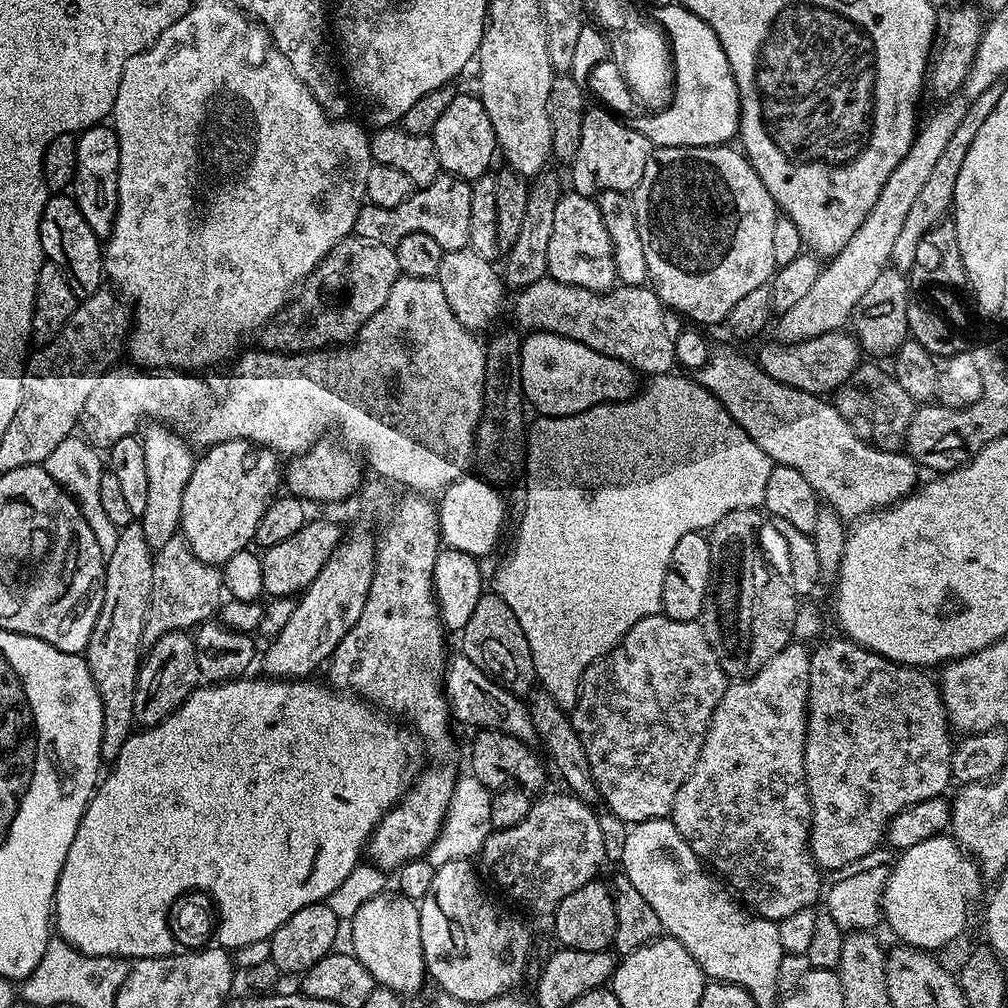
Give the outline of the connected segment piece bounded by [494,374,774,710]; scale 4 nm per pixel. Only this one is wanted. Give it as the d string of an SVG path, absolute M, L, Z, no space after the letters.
M665 374L665 375L663 375L663 376L654 376L654 377L651 377L651 379L649 379L649 380L648 380L648 381L647 381L647 383L648 383L648 385L646 385L646 386L645 386L645 388L644 388L644 385L643 385L643 387L641 387L641 388L640 388L640 389L639 389L639 392L638 392L638 394L637 394L637 395L635 395L635 396L633 396L633 397L632 397L632 399L630 399L630 400L619 400L619 402L617 402L617 404L599 404L599 405L598 405L598 406L594 406L594 407L593 407L593 408L591 408L591 409L590 409L590 410L586 410L586 411L585 411L585 412L579 412L579 413L578 413L578 414L574 414L574 415L573 415L573 416L545 416L545 417L543 417L543 418L536 418L536 421L534 421L534 422L533 422L533 424L532 424L532 421L531 421L531 424L530 424L530 427L529 427L529 428L528 428L528 429L527 429L527 432L526 432L526 475L525 475L525 476L524 476L524 477L523 477L523 480L524 480L524 479L525 479L525 480L524 480L524 513L522 513L522 514L521 514L521 516L520 516L520 537L518 537L518 538L517 538L517 540L516 540L516 545L514 545L514 546L513 546L513 548L512 548L512 553L510 553L510 554L509 554L509 556L508 556L508 561L506 561L506 562L505 562L505 564L504 564L504 565L502 565L502 566L501 566L501 568L500 568L500 569L498 569L498 570L497 570L497 572L496 572L496 585L494 585L494 591L495 591L495 593L496 593L496 595L497 595L497 596L501 596L501 597L502 597L502 599L503 599L503 600L504 600L504 601L505 601L505 602L506 602L506 606L510 606L510 610L514 610L514 618L518 618L518 626L522 626L522 634L526 634L526 642L530 642L530 654L531 654L531 655L532 655L532 657L533 657L533 658L534 658L534 670L535 670L535 671L536 671L536 678L537 678L537 681L538 681L538 684L539 684L539 687L540 687L540 688L541 688L541 689L542 689L542 691L543 691L543 692L545 692L545 694L546 694L546 695L548 695L548 696L549 696L549 697L550 697L550 698L554 698L554 702L558 702L558 706L559 706L559 707L560 707L560 708L563 708L563 709L565 709L565 710L571 710L571 709L572 709L572 707L574 707L574 705L575 705L575 704L576 704L576 699L577 699L577 698L578 698L578 694L579 694L579 693L580 693L580 679L581 679L581 678L582 678L582 674L583 674L583 673L584 673L584 672L585 672L585 671L586 671L586 669L588 669L588 667L590 667L590 665L592 665L592 664L593 664L593 663L594 663L594 661L595 661L595 660L597 660L597 659L598 659L598 658L602 658L602 657L603 657L603 656L605 656L605 654L606 654L606 653L608 653L608 652L609 652L609 650L611 650L611 649L612 649L612 648L616 648L616 647L617 647L617 646L618 646L618 642L619 642L619 641L620 641L620 639L621 639L621 638L623 638L623 636L624 636L624 635L626 635L626 634L627 634L627 633L628 633L628 631L629 631L629 630L630 630L630 626L634 626L634 622L642 622L642 618L650 618L650 617L651 617L651 616L658 616L658 615L661 615L661 612L662 612L662 582L666 582L666 570L667 570L667 569L668 569L668 567L669 567L669 566L670 566L670 554L674 554L674 546L678 546L678 542L682 542L682 538L683 538L683 537L684 537L684 536L685 536L685 535L686 535L686 534L690 534L690 533L691 533L691 532L704 532L704 531L705 531L705 530L711 530L711 528L712 528L712 527L713 527L713 526L715 526L715 525L716 525L716 523L717 523L717 522L718 522L718 518L726 518L726 514L730 514L730 510L746 510L746 509L747 509L747 508L755 508L755 509L759 509L759 508L760 508L760 507L761 507L761 505L763 505L763 502L764 502L764 499L765 499L765 498L766 498L766 481L767 481L767 480L768 480L768 479L769 479L769 478L770 478L770 474L771 474L771 473L772 473L772 470L773 470L773 467L774 467L774 465L773 465L773 463L772 463L772 460L771 460L771 458L770 458L770 457L769 457L769 456L768 456L768 455L767 455L767 454L766 454L766 450L762 450L762 446L758 446L758 442L754 442L754 438L750 438L750 434L746 434L746 433L745 433L745 432L744 432L744 431L743 431L743 430L742 430L742 426L738 426L738 422L734 422L734 418L733 418L733 417L732 417L732 415L731 415L731 414L729 414L729 413L728 413L728 412L727 412L727 411L726 411L726 410L725 410L725 409L724 409L724 407L723 407L723 406L722 406L722 402L721 402L721 401L720 401L720 400L719 400L719 399L718 399L718 398L714 398L714 394L710 394L710 390L706 390L706 389L705 389L705 388L704 388L704 387L703 387L703 386L701 386L701 384L700 384L700 383L698 383L698 382L697 382L697 381L696 381L696 380L695 380L695 379L692 379L692 380L687 380L687 378L686 378L686 377L684 377L684 376L676 376L676 375L677 375L677 374Z

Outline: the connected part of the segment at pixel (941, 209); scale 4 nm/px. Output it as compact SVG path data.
M1001 85L990 86L983 94L978 94L978 98L969 101L966 114L962 116L962 126L954 132L954 138L950 138L949 145L946 146L942 158L938 158L937 165L930 173L928 181L922 185L922 191L918 194L917 200L910 205L910 210L906 213L906 222L902 226L902 231L898 233L898 239L894 242L891 263L897 269L911 269L914 262L914 253L918 251L918 242L922 242L924 235L930 231L935 224L941 223L944 216L953 211L952 199L954 198L954 186L958 182L958 170L962 170L962 162L966 159L966 150L970 150L970 142L974 142L974 134L978 134L978 126L986 123L986 118L990 118L990 113L994 111L994 106L998 106Z

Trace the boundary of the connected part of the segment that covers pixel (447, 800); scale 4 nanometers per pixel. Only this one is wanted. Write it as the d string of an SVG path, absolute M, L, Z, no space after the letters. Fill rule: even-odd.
M432 764L420 777L417 775L411 787L372 831L366 849L367 859L372 859L380 868L399 870L406 862L421 859L428 853L444 827L457 779L458 772L448 764Z

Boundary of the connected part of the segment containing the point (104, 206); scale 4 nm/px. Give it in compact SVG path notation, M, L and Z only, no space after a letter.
M107 123L95 124L79 133L76 149L76 178L74 181L74 199L82 210L82 218L86 218L90 230L101 238L112 232L112 223L116 217L116 183L118 182L118 138Z

